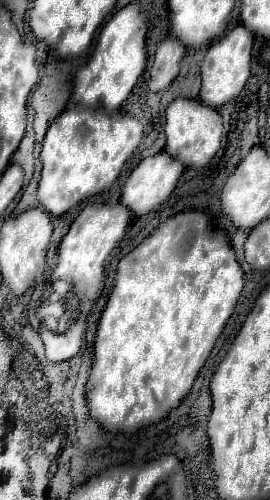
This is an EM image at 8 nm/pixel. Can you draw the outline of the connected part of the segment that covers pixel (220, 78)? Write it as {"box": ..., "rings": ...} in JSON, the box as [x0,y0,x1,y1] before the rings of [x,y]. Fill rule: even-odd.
{"box":[200,26,254,108],"rings":[[[234,26],[232,30],[228,30],[222,38],[218,38],[206,52],[204,60],[202,60],[202,90],[200,90],[200,100],[206,106],[214,106],[220,108],[222,104],[234,100],[246,86],[248,78],[250,78],[250,62],[252,62],[252,44],[254,44],[254,36],[250,34],[250,30],[246,30],[244,26]]]}

